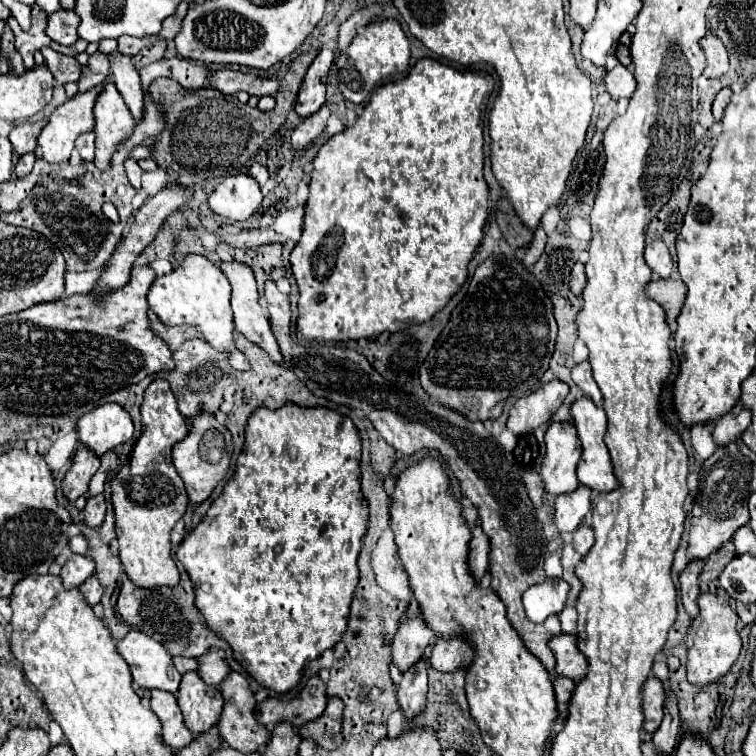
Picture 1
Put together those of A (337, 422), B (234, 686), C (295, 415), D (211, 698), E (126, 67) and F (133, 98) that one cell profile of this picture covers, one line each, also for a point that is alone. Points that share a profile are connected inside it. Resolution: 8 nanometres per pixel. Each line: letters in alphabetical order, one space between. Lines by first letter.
A C
B
D
E F

